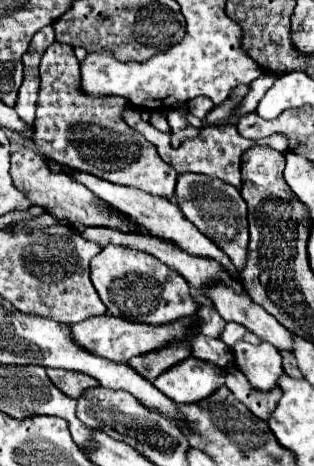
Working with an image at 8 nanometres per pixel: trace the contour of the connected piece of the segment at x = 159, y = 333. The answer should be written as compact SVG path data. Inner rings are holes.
M100 315L100 317L90 317L84 319L80 323L74 323L72 329L72 341L76 339L76 345L80 345L82 349L88 349L88 353L96 353L98 357L106 357L112 363L126 363L130 357L136 357L140 353L148 353L152 349L160 349L164 345L170 345L172 341L176 341L178 337L184 335L184 331L192 325L194 317L186 317L168 325L140 325L140 323L132 323L132 321L124 321L112 315Z

